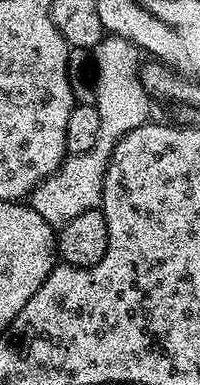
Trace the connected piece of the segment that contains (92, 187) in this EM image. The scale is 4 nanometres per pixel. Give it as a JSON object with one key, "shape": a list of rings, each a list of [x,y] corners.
{"shape":[[[109,34],[103,39],[97,47],[91,52],[90,58],[96,76],[96,101],[95,106],[98,109],[98,141],[86,153],[77,155],[68,155],[64,162],[60,164],[57,171],[50,177],[46,177],[42,183],[34,188],[30,196],[30,205],[42,221],[46,221],[53,229],[65,227],[74,217],[79,217],[81,213],[97,210],[104,201],[104,178],[110,157],[114,153],[114,145],[130,133],[130,129],[138,129],[143,123],[149,122],[153,118],[152,106],[154,100],[152,96],[146,93],[146,89],[140,80],[140,65],[142,62],[142,51],[128,40],[120,39],[116,35]]]}

